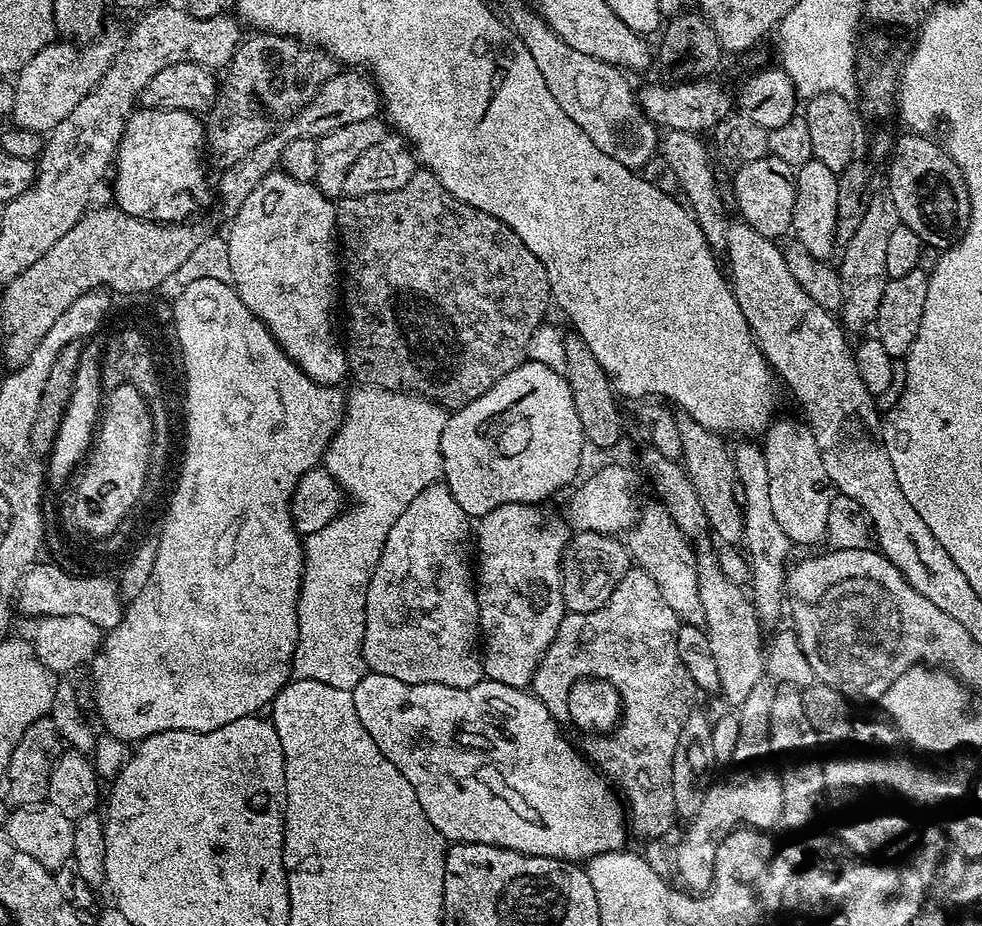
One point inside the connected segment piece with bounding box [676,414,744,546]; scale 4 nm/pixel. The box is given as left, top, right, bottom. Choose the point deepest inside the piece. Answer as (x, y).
(711, 466)

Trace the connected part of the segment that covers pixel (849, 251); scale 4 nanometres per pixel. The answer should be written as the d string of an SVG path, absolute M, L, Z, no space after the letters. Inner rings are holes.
M877 191L868 199L866 214L858 225L858 231L854 233L850 246L842 250L844 261L838 264L840 281L844 287L842 324L845 329L864 328L867 324L869 327L875 321L882 294L889 281L886 272L886 242L900 224L898 206L894 206L894 198L888 191Z

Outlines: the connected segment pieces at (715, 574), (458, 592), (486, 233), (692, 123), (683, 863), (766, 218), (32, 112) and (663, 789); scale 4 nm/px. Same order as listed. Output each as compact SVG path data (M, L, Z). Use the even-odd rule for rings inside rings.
M697 551L696 569L698 595L702 598L704 615L702 627L708 634L710 654L714 654L714 663L718 666L719 695L725 696L732 706L739 706L763 676L766 636L761 629L760 619L756 617L751 595L746 594L739 583L722 572L717 564L715 551Z
M443 482L426 486L426 490L422 490L422 494L418 494L418 498L414 498L414 502L410 502L410 506L406 506L406 510L402 510L402 518L398 518L398 522L394 522L394 527L390 530L390 538L386 538L386 546L382 546L382 558L378 558L378 566L372 571L372 577L366 590L366 606L364 607L364 660L371 671L378 674L386 674L386 678L398 678L398 682L406 682L407 684L441 684L442 686L454 686L455 688L469 688L482 679L484 676L484 666L482 663L482 652L478 647L482 637L480 634L480 619L478 618L478 602L476 601L476 584L474 583L474 564L473 561L472 564L468 561L468 548L470 552L470 541L473 539L473 536L474 528L470 523L469 516L464 513L462 506L458 506L458 502L454 502L454 494L450 494L448 485Z
M418 170L410 182L398 190L365 196L344 196L336 204L336 227L338 244L342 249L342 304L348 307L346 351L351 379L370 388L410 392L423 396L425 400L433 400L445 410L455 410L474 402L474 398L482 398L482 394L486 394L486 390L490 390L498 378L506 378L510 370L528 359L530 338L534 338L534 330L545 323L547 316L544 315L548 312L548 304L550 308L552 287L542 262L530 250L530 246L526 246L526 242L522 242L522 238L518 238L518 234L506 226L506 222L454 198L454 194L450 194L450 190L446 190L446 186L442 186L442 182L438 182L432 172Z
M699 78L693 79L691 82L678 82L682 84L648 84L638 92L640 101L640 110L652 121L653 124L664 130L673 132L694 132L697 134L711 133L718 126L718 122L722 122L733 111L734 100L728 92L720 84L715 84L715 79Z
M742 772L738 776L726 778L716 784L711 783L705 790L702 804L696 815L689 819L674 856L674 864L679 876L686 882L711 883L714 857L718 846L733 829L744 825L759 831L772 830L781 823L782 786L779 773Z
M770 154L758 158L758 162L750 162L746 166L735 169L736 181L732 184L732 192L736 195L736 208L741 212L743 223L749 224L758 234L768 240L776 240L780 236L789 235L794 218L794 202L796 201L796 173L782 158L774 158Z
M97 39L80 47L72 42L50 42L15 73L14 110L11 123L22 130L34 130L41 134L52 132L66 118L82 98L94 90L96 83L111 65L114 48Z
M632 566L618 582L614 594L598 610L589 612L568 612L558 626L554 642L540 659L536 672L532 675L531 691L539 700L549 706L563 705L568 698L568 691L585 678L605 680L618 690L622 715L614 731L600 744L594 764L609 781L620 783L619 791L626 801L626 812L630 817L630 828L640 836L664 836L678 820L674 791L671 785L671 767L674 759L674 748L682 732L683 723L694 709L698 689L694 678L682 666L678 658L678 630L681 620L674 610L666 606L658 586L646 570Z

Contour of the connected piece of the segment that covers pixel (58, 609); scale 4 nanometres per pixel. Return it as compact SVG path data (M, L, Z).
M37 562L33 564L31 572L24 578L23 584L20 586L18 593L18 608L25 612L31 618L39 618L42 616L81 616L82 618L90 618L90 622L94 622L101 630L107 630L118 626L118 622L124 616L126 604L121 597L119 584L112 587L106 580L75 580L70 574L61 570L59 563L43 564Z

